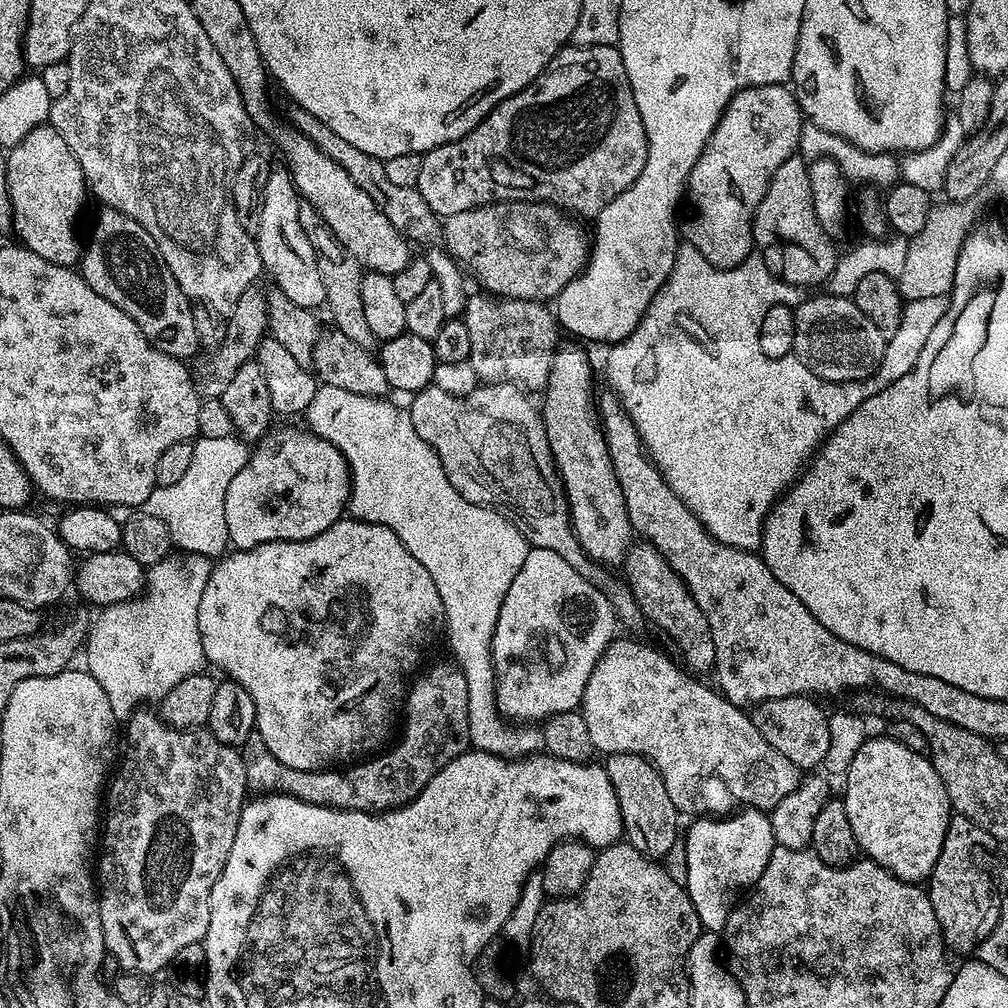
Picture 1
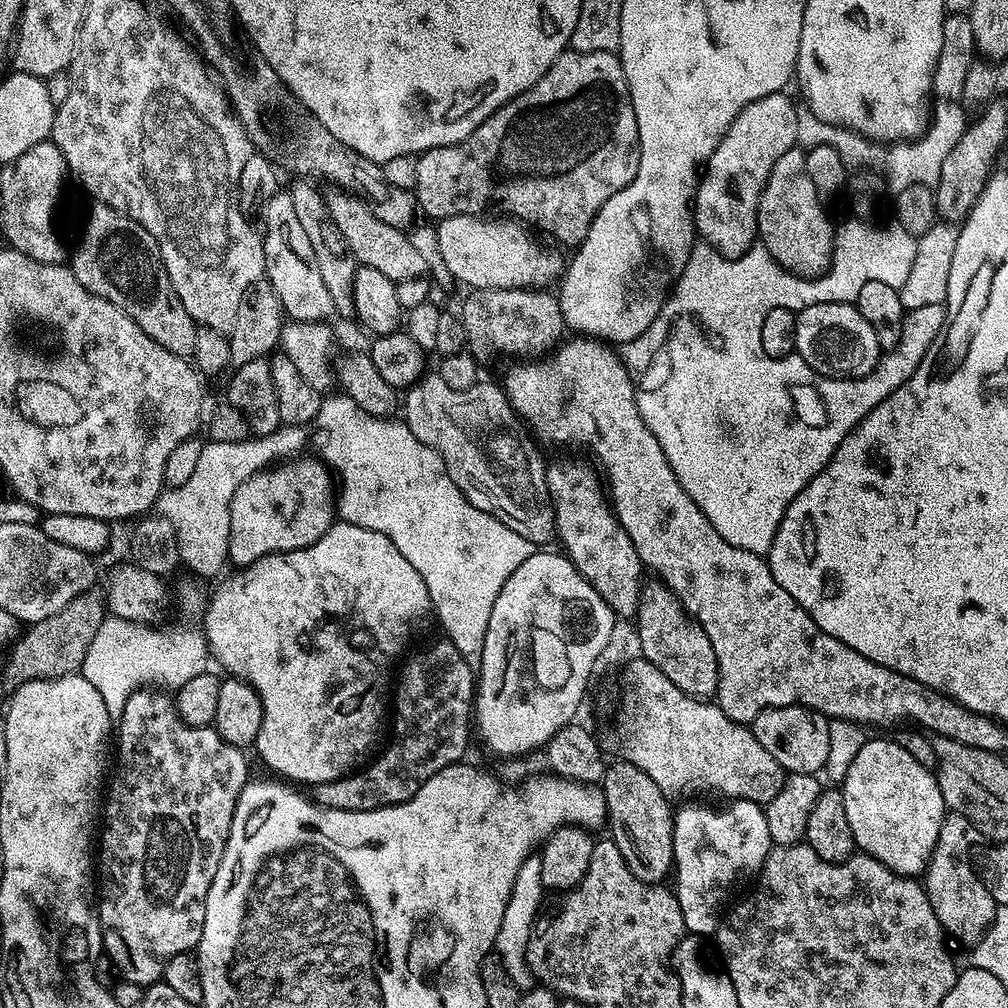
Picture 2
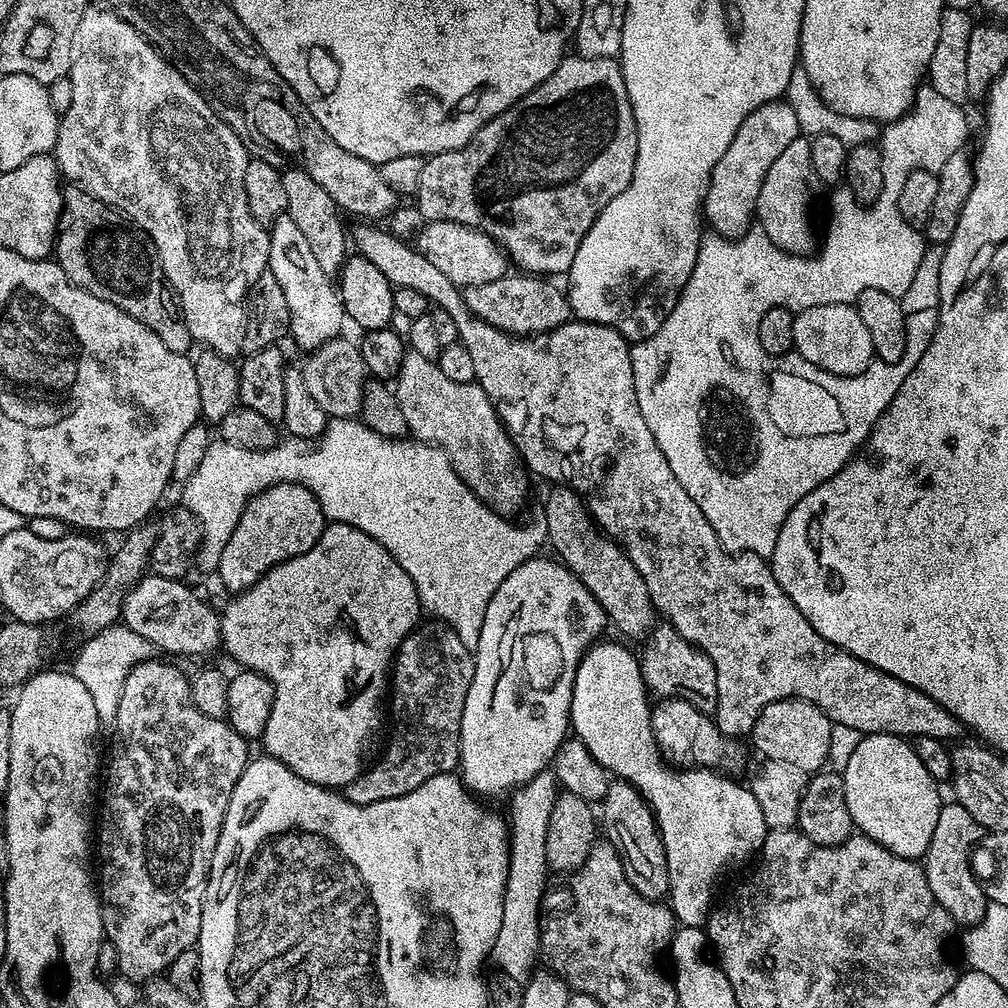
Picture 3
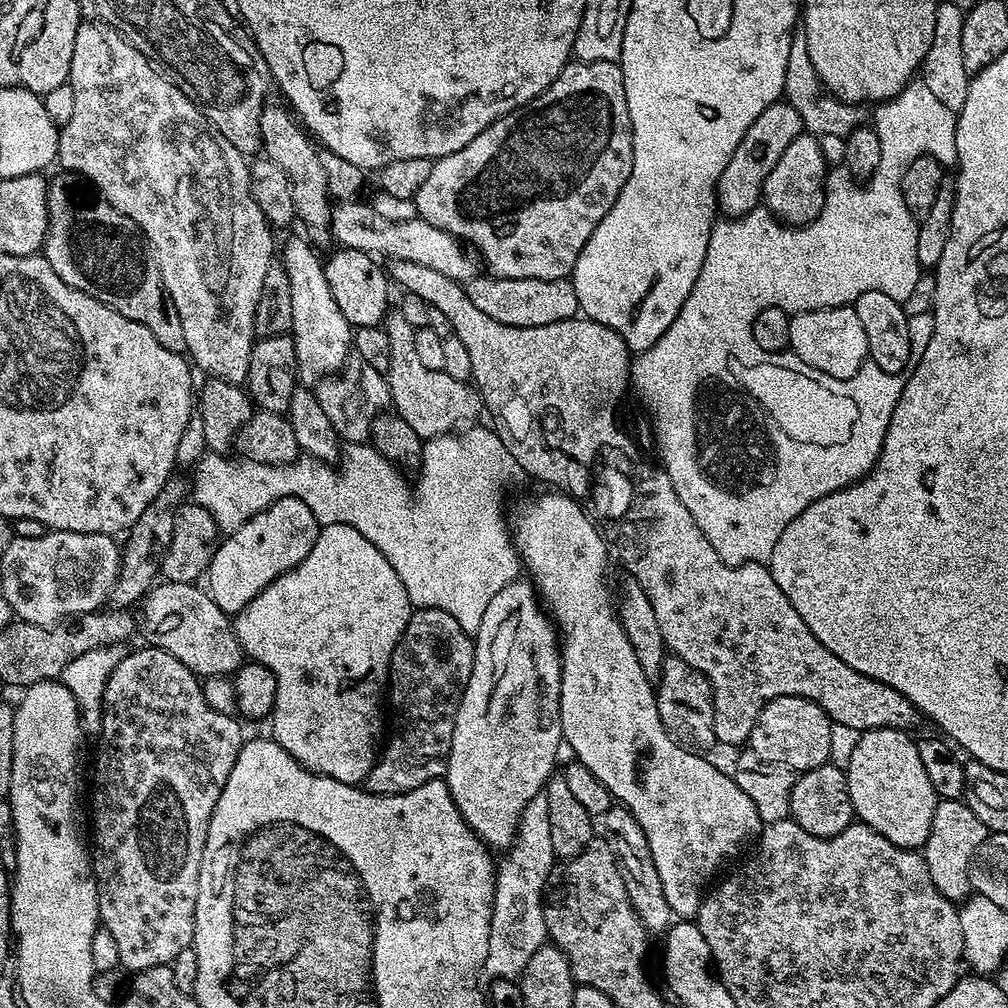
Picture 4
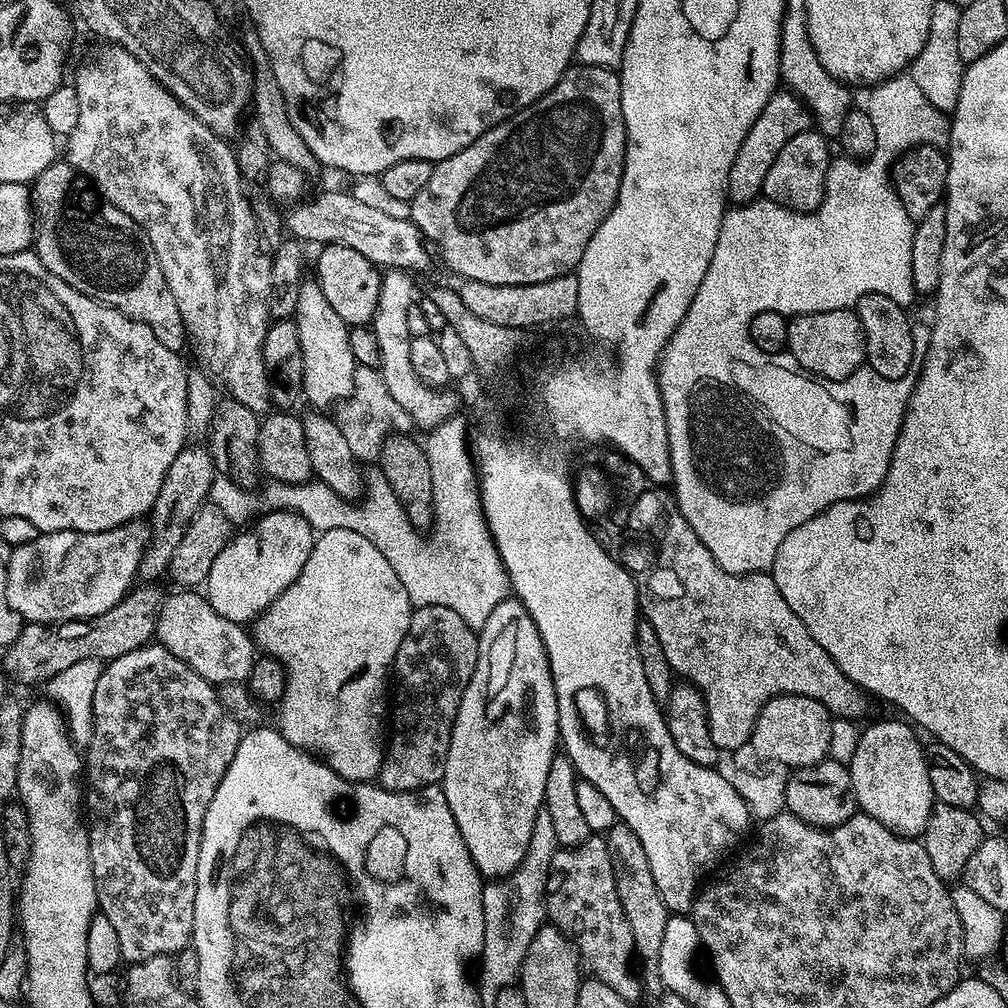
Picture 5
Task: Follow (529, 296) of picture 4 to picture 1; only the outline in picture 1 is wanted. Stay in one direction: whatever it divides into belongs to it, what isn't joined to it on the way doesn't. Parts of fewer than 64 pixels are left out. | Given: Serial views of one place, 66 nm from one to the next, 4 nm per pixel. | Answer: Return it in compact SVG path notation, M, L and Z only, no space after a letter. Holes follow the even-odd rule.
M495 294L469 295L464 302L462 319L470 333L470 354L468 363L474 366L474 374L485 384L515 384L529 393L539 393L548 387L552 355L558 347L556 331L558 325L547 303L538 300L511 300Z

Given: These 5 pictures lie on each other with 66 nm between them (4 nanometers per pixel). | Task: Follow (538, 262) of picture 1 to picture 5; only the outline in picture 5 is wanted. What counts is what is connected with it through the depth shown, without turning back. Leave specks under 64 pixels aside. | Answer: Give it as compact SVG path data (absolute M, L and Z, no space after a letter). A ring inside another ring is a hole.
M348 190L324 192L313 200L307 200L291 205L286 212L286 228L295 239L301 242L309 240L315 246L350 246L350 250L358 250L358 254L370 258L370 262L384 270L411 270L416 273L431 266L433 253L412 219L390 218L358 202L358 198L354 198Z

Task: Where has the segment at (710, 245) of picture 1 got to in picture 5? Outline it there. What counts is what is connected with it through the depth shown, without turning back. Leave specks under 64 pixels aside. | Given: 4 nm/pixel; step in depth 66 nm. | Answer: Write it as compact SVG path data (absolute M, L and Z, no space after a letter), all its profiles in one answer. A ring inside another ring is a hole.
M777 90L766 102L758 122L746 134L746 142L742 142L742 150L738 150L738 158L734 158L734 166L730 166L728 175L728 199L733 205L748 204L763 193L764 179L774 166L774 158L778 158L782 146L794 138L794 134L802 134L813 127L814 121L804 101L791 90Z

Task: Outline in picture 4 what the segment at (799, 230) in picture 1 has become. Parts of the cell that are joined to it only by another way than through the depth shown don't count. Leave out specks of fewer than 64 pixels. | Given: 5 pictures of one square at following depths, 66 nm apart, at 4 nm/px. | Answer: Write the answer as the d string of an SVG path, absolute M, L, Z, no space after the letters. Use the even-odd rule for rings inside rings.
M801 134L782 150L782 158L774 162L774 170L764 179L763 207L777 220L789 226L807 226L811 220L820 217L824 205L824 182L826 163L819 139L811 134Z

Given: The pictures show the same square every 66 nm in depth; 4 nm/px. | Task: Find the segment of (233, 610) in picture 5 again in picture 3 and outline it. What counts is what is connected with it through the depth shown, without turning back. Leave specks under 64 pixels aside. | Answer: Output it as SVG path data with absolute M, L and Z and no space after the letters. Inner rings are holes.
M275 484L249 500L226 550L220 555L218 577L229 588L229 593L244 592L261 576L265 576L275 564L281 564L289 556L297 556L310 550L324 533L326 521L314 494L301 484Z

